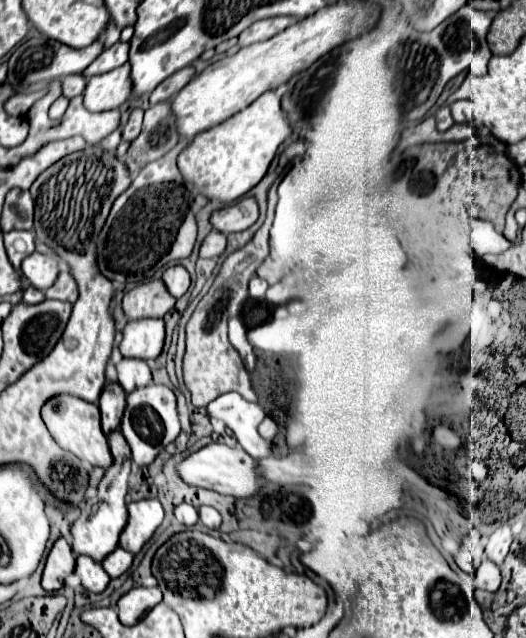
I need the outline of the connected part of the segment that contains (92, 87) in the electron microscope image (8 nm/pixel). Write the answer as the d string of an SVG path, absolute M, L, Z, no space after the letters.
M129 65L117 67L115 71L95 75L87 81L83 91L83 103L87 111L101 113L121 107L131 95L131 79L129 79Z

